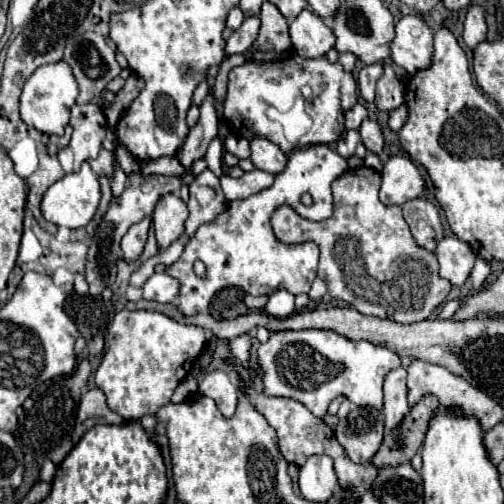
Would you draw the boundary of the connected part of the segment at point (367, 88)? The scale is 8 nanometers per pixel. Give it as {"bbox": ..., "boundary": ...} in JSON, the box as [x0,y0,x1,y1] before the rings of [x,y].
{"bbox":[357,63,383,103],"boundary":[[[381,63],[365,65],[365,67],[359,71],[357,85],[359,85],[361,97],[363,97],[367,103],[373,103],[373,101],[375,101],[375,83],[377,83],[377,79],[379,79],[381,73],[383,73]]]}

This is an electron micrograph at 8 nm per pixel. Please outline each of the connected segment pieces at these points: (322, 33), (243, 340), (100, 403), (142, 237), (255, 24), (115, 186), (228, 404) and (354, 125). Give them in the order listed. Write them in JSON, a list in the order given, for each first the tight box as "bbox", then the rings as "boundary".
[{"bbox":[289,9,335,59],"boundary":[[[303,9],[289,25],[289,35],[295,51],[303,59],[315,59],[327,55],[335,47],[335,35],[331,27],[313,11]]]},{"bbox":[229,335,251,361],"boundary":[[[239,335],[233,341],[229,341],[229,349],[231,353],[239,359],[239,361],[247,361],[249,353],[251,353],[251,335]]]},{"bbox":[71,387,125,443],"boundary":[[[95,387],[95,389],[89,389],[87,393],[81,395],[81,403],[79,403],[77,419],[75,419],[75,429],[71,435],[73,443],[77,443],[81,439],[81,435],[97,423],[121,425],[121,423],[125,423],[125,419],[107,407],[105,393]]]},{"bbox":[121,217,151,263],"boundary":[[[151,217],[141,219],[139,223],[131,225],[129,231],[125,233],[125,237],[121,239],[121,249],[123,249],[123,259],[127,263],[133,263],[141,257],[143,247],[147,243],[147,235],[149,235],[149,227],[151,227]]]},{"bbox":[225,17,261,55],"boundary":[[[247,17],[243,21],[243,25],[233,31],[233,35],[227,39],[227,47],[225,47],[225,53],[227,55],[233,55],[233,53],[247,53],[251,49],[251,45],[255,43],[257,35],[259,35],[259,29],[261,29],[261,21],[259,17]]]},{"bbox":[111,167,127,199],"boundary":[[[117,167],[117,171],[115,171],[113,177],[111,177],[111,191],[113,191],[113,197],[117,199],[117,197],[125,191],[125,187],[127,187],[127,175]]]},{"bbox":[199,371,239,417],"boundary":[[[225,371],[207,373],[199,383],[199,393],[211,397],[225,417],[231,417],[235,413],[239,389],[237,389],[237,385],[231,383],[231,379]]]},{"bbox":[345,103,367,129],"boundary":[[[357,103],[353,109],[349,109],[345,113],[345,127],[347,129],[359,129],[365,119],[367,119],[367,109],[361,103]]]}]

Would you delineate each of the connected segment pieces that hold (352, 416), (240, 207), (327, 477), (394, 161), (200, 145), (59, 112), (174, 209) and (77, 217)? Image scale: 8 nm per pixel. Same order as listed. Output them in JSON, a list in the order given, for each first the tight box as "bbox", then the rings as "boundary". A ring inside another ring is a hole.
[{"bbox":[335,407,383,463],"boundary":[[[355,407],[347,417],[347,427],[337,427],[335,437],[353,463],[369,463],[383,441],[383,413],[373,407]]]},{"bbox":[167,145,347,315],"boundary":[[[311,145],[297,149],[289,155],[287,167],[283,173],[275,175],[275,183],[247,199],[231,201],[227,211],[221,213],[211,225],[203,225],[189,239],[179,261],[167,267],[167,273],[181,283],[177,307],[183,315],[195,315],[201,309],[207,309],[213,295],[223,287],[241,287],[249,295],[271,295],[277,289],[287,289],[293,295],[309,293],[313,279],[317,277],[319,247],[315,243],[303,245],[283,245],[271,227],[271,215],[277,207],[289,205],[301,217],[311,221],[323,221],[333,215],[333,197],[331,183],[347,171],[347,161],[335,153],[329,145]],[[309,193],[313,205],[301,205],[301,195]],[[201,259],[205,263],[205,277],[197,277],[193,263]]]},{"bbox":[299,455,337,503],"boundary":[[[313,455],[299,469],[299,491],[307,501],[323,503],[337,487],[333,459],[327,455]]]},{"bbox":[379,155,425,205],"boundary":[[[395,155],[389,157],[383,171],[379,199],[385,205],[403,205],[405,201],[425,197],[425,179],[411,159]]]},{"bbox":[179,95,217,173],"boundary":[[[209,95],[205,103],[201,105],[201,117],[199,123],[189,131],[181,151],[179,151],[179,163],[185,167],[185,173],[191,171],[191,165],[205,157],[205,151],[211,143],[211,139],[217,137],[217,109],[215,109],[215,97]]]},{"bbox":[21,61,79,135],"boundary":[[[57,61],[57,63],[47,63],[35,69],[35,73],[25,81],[23,93],[21,93],[21,119],[35,127],[41,133],[49,135],[63,135],[63,129],[69,123],[69,111],[71,105],[75,105],[75,99],[79,95],[77,79],[71,71],[71,65],[67,61]]]},{"bbox":[153,193,189,249],"boundary":[[[175,193],[163,195],[159,199],[153,213],[153,227],[161,249],[167,249],[173,241],[181,237],[181,233],[185,231],[187,217],[189,217],[189,209]]]},{"bbox":[41,163,101,229],"boundary":[[[83,163],[79,173],[69,173],[49,187],[49,191],[45,193],[41,201],[41,211],[43,211],[43,217],[55,225],[63,225],[69,229],[81,229],[95,217],[99,199],[101,199],[99,177],[93,173],[89,163]]]}]

